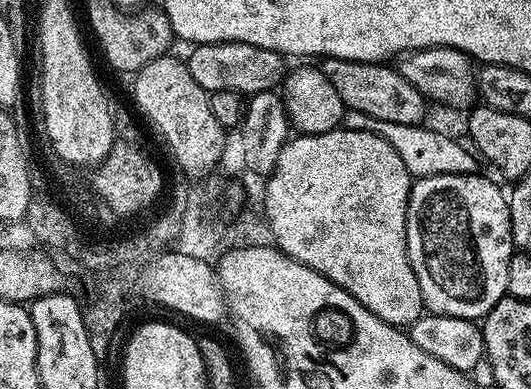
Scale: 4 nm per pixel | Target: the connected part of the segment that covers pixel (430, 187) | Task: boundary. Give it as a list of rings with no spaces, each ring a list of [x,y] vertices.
[[[481,173],[468,175],[439,175],[418,178],[409,189],[409,204],[405,214],[405,232],[407,233],[407,249],[409,260],[413,266],[415,277],[419,281],[421,295],[425,299],[426,308],[434,315],[450,315],[456,319],[480,320],[500,299],[506,298],[509,289],[509,262],[515,254],[511,221],[509,220],[509,201],[506,192],[500,191],[489,179],[484,179]]]

